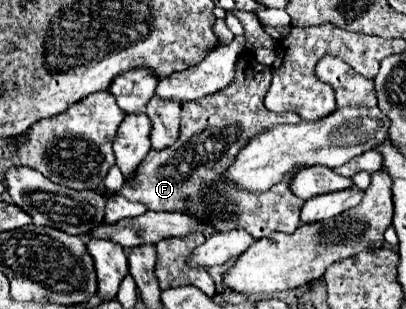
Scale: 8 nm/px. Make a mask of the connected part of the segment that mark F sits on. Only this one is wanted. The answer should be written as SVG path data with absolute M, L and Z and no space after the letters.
M248 50L246 54L242 54L238 58L236 80L234 80L234 84L228 86L228 90L216 92L216 94L200 98L200 100L184 100L182 114L180 114L178 140L164 150L150 150L148 156L144 158L144 164L140 164L140 168L136 172L136 180L132 184L124 182L120 194L132 202L140 202L140 204L148 206L148 210L154 210L154 212L182 212L182 214L196 216L198 220L204 220L204 224L214 228L214 232L230 232L230 230L242 228L248 234L252 234L256 240L260 240L272 232L294 232L300 226L300 208L304 204L304 200L296 198L290 190L290 182L298 170L290 172L286 176L286 180L272 186L272 190L266 190L264 194L252 194L252 192L248 194L246 190L240 192L230 182L226 184L226 176L224 176L224 172L230 168L230 164L236 160L238 152L248 144L250 138L266 132L268 128L272 128L276 124L298 124L300 122L300 116L296 116L294 112L274 114L264 108L264 96L270 86L270 72L272 70L268 66L258 64L254 54Z

